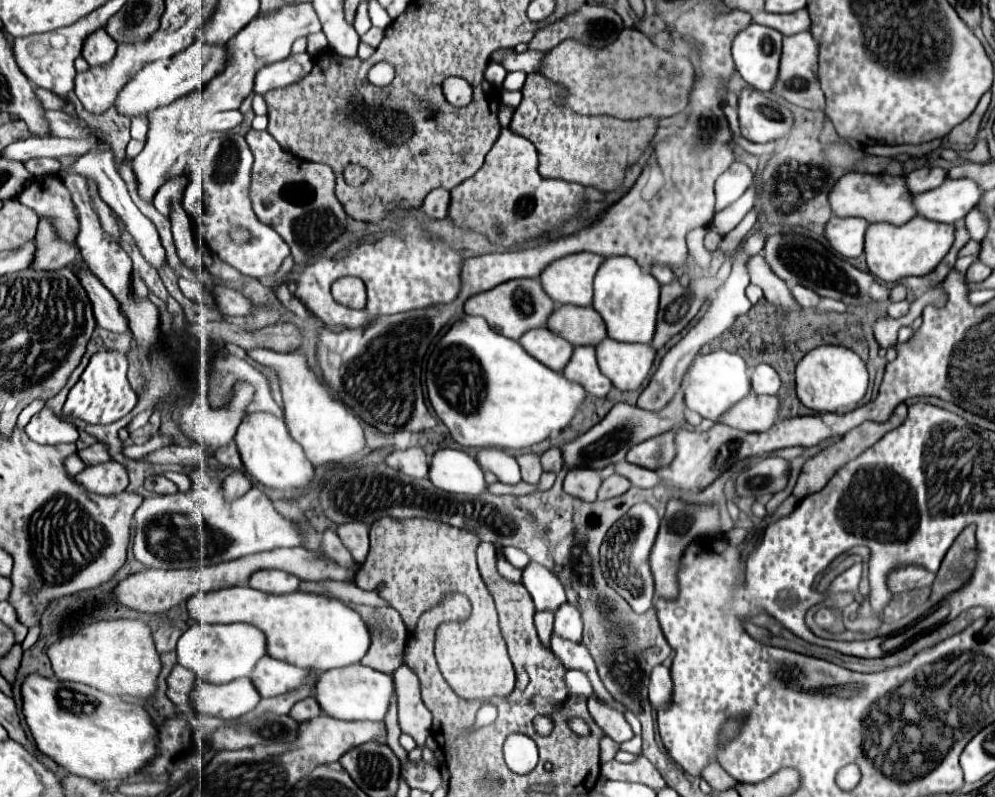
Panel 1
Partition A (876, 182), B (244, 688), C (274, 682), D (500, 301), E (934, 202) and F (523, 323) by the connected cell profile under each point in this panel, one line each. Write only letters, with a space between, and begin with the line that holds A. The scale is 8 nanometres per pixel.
A
B
C
D F
E

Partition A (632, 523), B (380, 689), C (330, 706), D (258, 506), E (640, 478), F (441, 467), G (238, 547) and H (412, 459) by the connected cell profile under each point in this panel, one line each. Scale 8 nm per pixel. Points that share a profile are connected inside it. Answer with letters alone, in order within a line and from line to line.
A
B C
D G
E
F
H

